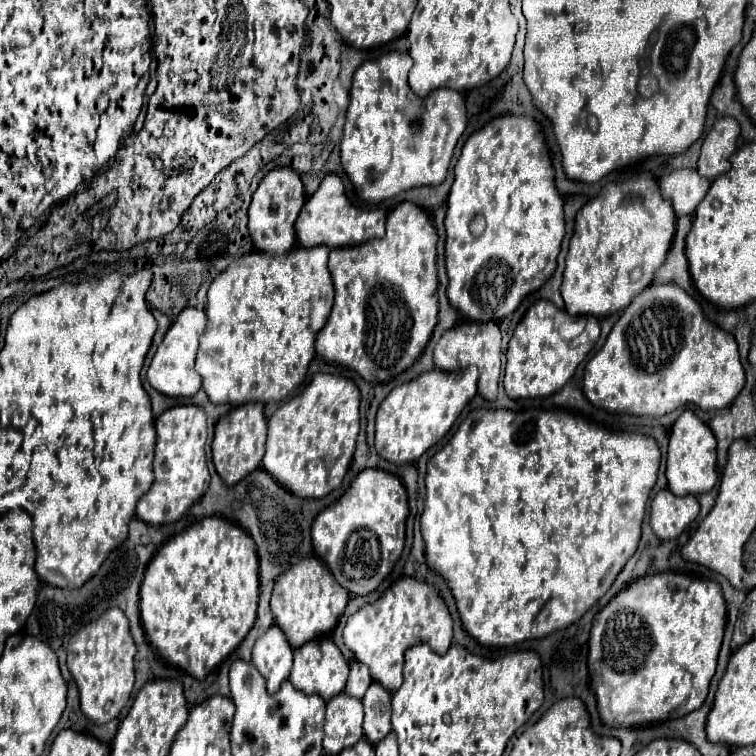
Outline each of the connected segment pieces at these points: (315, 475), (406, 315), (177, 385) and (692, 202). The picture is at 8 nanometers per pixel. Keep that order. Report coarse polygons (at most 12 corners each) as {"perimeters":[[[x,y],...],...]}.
{"perimeters":[[[317,373],[269,419],[265,471],[339,489],[359,433],[351,379]],[[437,231],[387,233],[331,249],[327,363],[391,381],[437,325]],[[185,307],[159,345],[147,381],[169,397],[201,389],[195,373],[201,309]],[[693,169],[659,181],[679,217],[695,213],[709,179]]]}

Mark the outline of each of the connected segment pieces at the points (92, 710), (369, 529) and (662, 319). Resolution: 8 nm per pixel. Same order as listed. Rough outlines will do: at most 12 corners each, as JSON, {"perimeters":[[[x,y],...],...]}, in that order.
{"perimeters":[[[117,607],[71,637],[81,711],[113,721],[131,697],[137,647]],[[365,469],[315,517],[313,551],[351,595],[401,557],[407,491]],[[651,285],[585,365],[609,413],[725,409],[737,341]]]}

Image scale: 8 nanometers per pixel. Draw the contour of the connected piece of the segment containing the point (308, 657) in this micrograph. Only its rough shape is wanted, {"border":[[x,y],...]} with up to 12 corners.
{"border":[[331,639],[293,653],[289,681],[325,701],[345,689],[349,665]]}

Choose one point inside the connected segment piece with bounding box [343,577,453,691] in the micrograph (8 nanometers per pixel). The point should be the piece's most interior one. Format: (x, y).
(410, 612)

